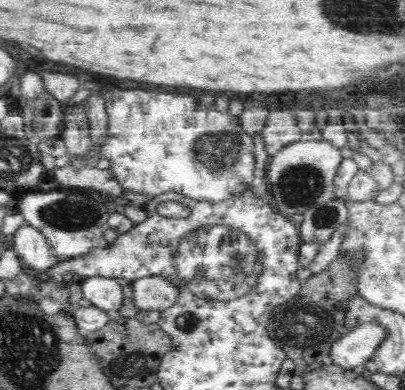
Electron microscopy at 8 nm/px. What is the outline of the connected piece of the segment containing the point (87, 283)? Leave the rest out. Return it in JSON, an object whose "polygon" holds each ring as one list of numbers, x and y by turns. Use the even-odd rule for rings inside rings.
{"polygon":[[96,276,84,278,80,281,83,297,90,301,91,305,113,315,120,311,120,307,127,297,122,291,122,285,118,283,116,278]]}

